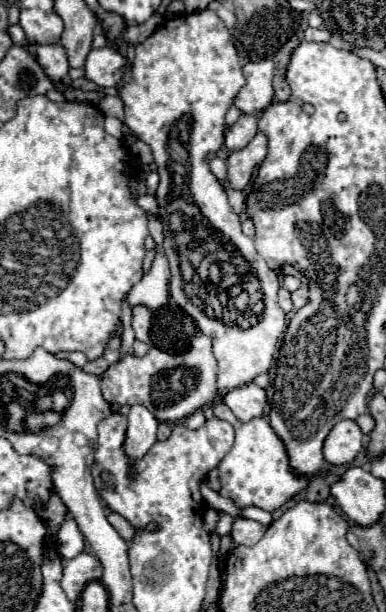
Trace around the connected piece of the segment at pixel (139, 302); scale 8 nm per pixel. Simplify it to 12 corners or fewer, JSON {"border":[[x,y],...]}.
{"border":[[157,249],[151,269],[129,291],[129,307],[151,313],[169,303],[169,259]]}

